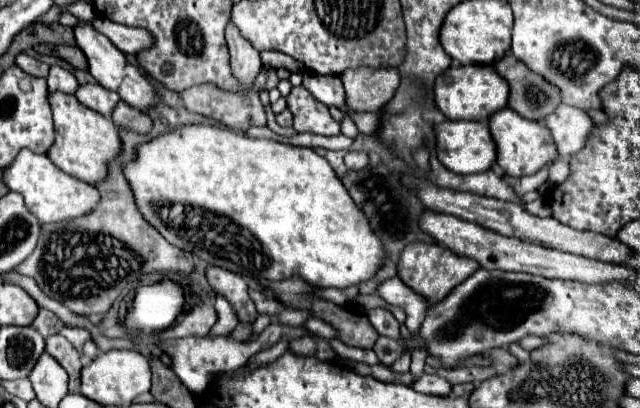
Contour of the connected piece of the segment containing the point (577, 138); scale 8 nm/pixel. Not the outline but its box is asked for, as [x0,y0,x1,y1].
[544,104,594,158]

